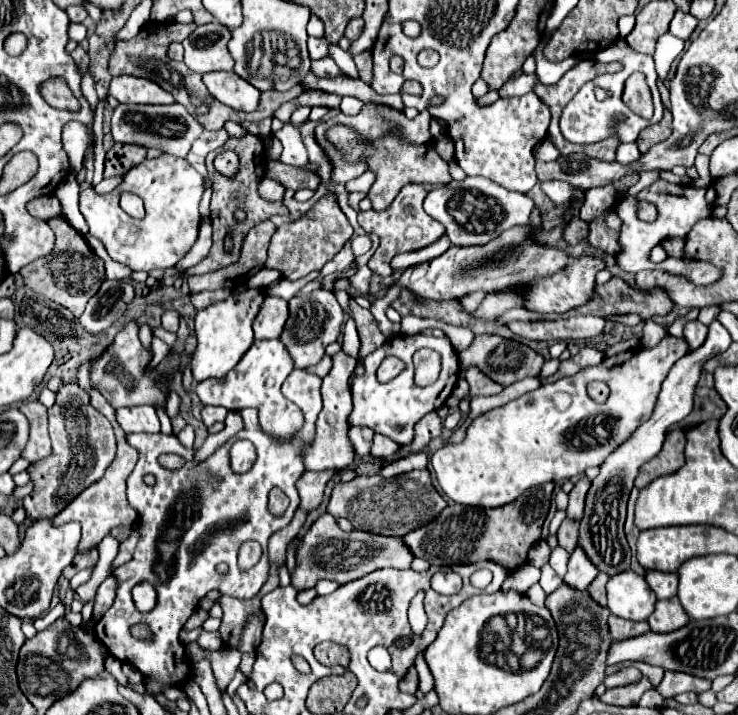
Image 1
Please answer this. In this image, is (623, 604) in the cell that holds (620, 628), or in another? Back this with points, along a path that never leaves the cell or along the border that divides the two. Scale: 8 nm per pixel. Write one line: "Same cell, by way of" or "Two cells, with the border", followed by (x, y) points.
Two cells, with the border (611, 614), (614, 614), (616, 617), (627, 619), (630, 621), (647, 621)

